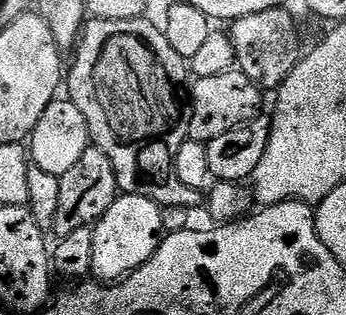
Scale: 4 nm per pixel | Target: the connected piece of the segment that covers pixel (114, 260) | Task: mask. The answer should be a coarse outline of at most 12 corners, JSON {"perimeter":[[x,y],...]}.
{"perimeter":[[133,193],[97,221],[92,273],[115,283],[160,246],[164,209]]}

